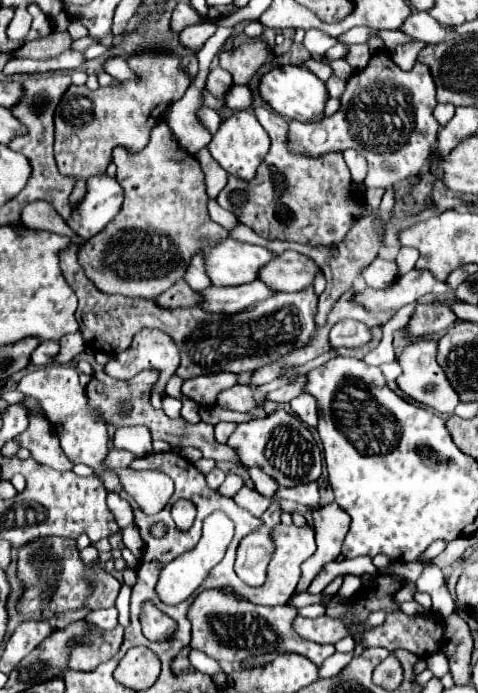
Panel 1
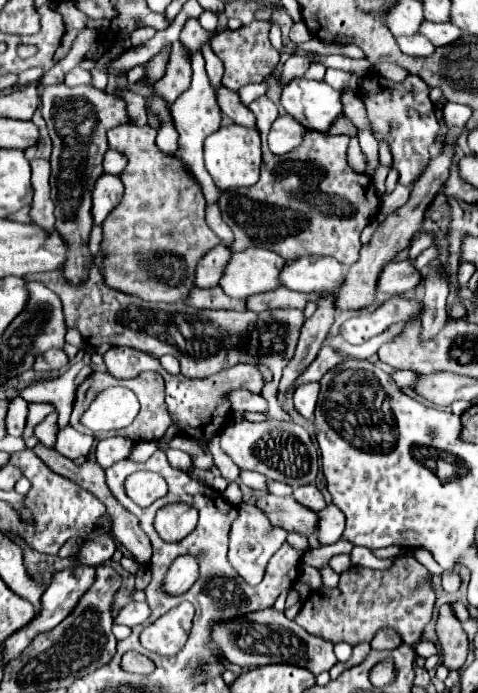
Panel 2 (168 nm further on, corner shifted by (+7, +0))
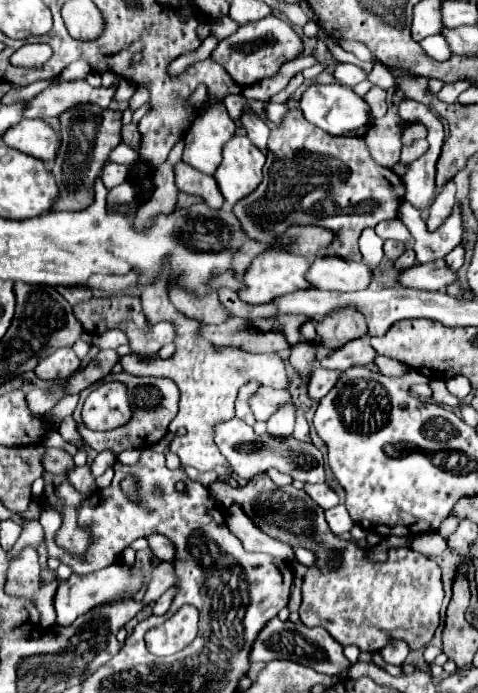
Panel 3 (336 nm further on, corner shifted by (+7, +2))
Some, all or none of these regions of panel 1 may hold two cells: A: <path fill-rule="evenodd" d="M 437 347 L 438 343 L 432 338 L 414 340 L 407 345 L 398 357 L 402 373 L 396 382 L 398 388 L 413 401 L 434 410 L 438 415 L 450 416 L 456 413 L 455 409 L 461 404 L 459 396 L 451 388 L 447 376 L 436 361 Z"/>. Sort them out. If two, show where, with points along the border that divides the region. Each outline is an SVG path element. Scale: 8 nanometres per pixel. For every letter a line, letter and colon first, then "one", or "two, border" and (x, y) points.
A: one

